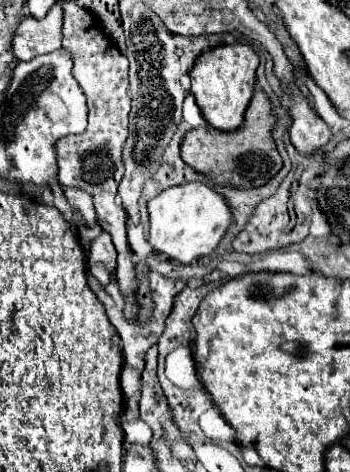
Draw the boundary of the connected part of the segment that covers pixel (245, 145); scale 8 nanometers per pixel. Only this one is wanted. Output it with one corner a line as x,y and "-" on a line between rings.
256,83
252,91
252,101
246,109
244,123
236,131
216,131
210,125
202,125
196,129
190,129
180,147
182,161
192,167
194,171
200,171
216,185
234,185
234,187
260,187
268,183
282,167
282,159
276,151
274,139
270,135
274,125
274,117
270,115
270,101
266,93

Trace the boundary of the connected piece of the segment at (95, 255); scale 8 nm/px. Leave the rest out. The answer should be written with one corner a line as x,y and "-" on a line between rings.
102,231
96,239
90,243
88,253
88,269
90,273
106,287
110,277
116,271
116,249
112,245
112,239
106,231

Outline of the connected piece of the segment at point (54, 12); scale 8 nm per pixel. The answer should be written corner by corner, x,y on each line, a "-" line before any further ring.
60,1
48,11
44,19
24,17
16,27
12,39
12,53
20,61
30,61
38,55
60,49

